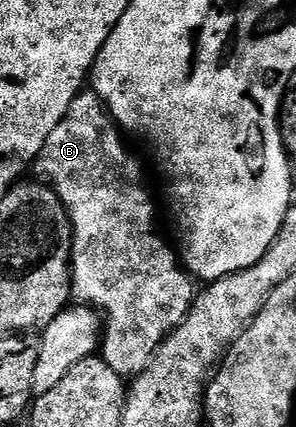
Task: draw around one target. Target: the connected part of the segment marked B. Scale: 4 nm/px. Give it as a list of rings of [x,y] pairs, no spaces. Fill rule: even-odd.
[[[82,92],[78,94],[75,101],[71,104],[71,108],[67,108],[67,116],[63,116],[63,120],[59,120],[59,128],[55,128],[55,132],[51,132],[51,136],[47,136],[47,144],[41,149],[35,163],[36,177],[40,181],[50,185],[57,191],[57,195],[61,197],[61,202],[65,209],[69,212],[69,218],[73,222],[73,292],[72,297],[76,299],[80,305],[93,307],[100,312],[104,318],[103,333],[103,357],[105,363],[111,368],[115,368],[115,372],[123,380],[132,380],[138,374],[147,369],[153,363],[153,357],[157,355],[157,349],[165,342],[165,338],[172,333],[173,329],[180,324],[181,321],[189,314],[195,301],[195,279],[188,269],[183,265],[178,251],[173,250],[165,243],[163,235],[157,231],[157,206],[153,203],[153,194],[149,191],[149,186],[145,183],[145,170],[141,167],[141,162],[125,147],[126,139],[123,137],[122,131],[116,122],[109,115],[109,107],[99,95],[92,92]]]

